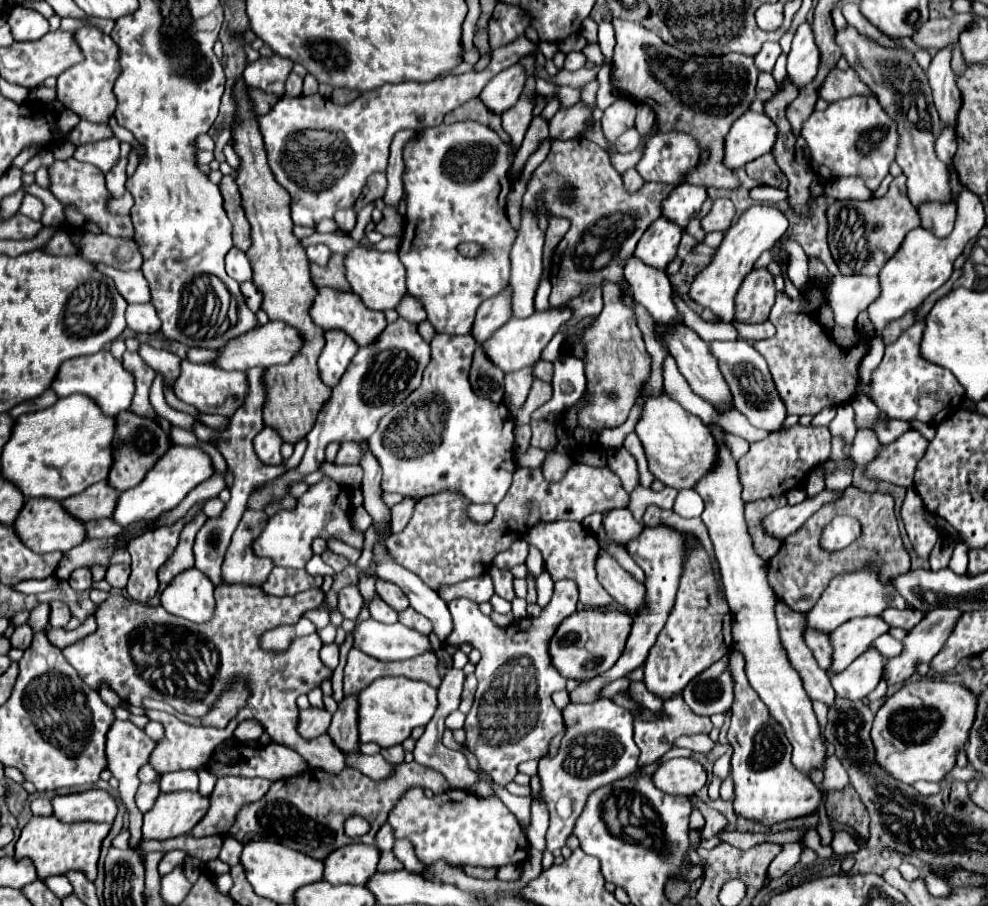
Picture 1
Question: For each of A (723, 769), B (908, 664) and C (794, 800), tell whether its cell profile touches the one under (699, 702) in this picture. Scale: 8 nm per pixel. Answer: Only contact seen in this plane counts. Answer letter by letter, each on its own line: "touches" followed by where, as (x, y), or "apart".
A: apart
B: apart
C: touches (732, 678)

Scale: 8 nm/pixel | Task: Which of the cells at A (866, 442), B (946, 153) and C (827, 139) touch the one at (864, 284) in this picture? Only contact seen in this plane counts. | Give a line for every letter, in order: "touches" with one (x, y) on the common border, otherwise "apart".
A: apart
B: apart
C: apart

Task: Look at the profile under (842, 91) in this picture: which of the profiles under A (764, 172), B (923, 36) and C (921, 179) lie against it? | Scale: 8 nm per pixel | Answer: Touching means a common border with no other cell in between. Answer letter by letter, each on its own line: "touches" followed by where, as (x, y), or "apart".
A: apart
B: apart
C: touches (861, 79)

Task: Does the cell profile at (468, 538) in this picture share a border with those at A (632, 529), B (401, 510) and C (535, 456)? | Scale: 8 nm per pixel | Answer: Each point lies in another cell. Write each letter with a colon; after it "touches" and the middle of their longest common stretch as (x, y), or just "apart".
A: touches (614, 508)
B: touches (407, 521)
C: touches (528, 467)

